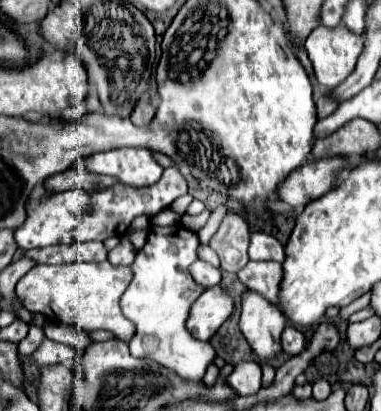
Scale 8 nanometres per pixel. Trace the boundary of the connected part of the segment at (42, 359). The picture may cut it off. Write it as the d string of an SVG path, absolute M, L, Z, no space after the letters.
M43 339L41 345L35 349L35 353L31 357L39 365L57 365L57 363L63 363L65 367L73 369L75 367L77 351L73 347L63 345L63 343L55 343L51 339Z

